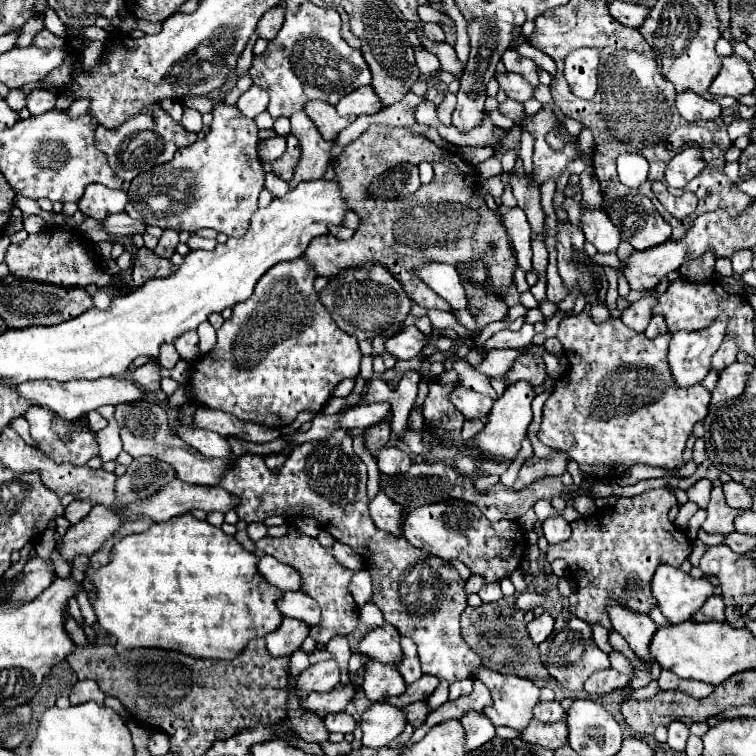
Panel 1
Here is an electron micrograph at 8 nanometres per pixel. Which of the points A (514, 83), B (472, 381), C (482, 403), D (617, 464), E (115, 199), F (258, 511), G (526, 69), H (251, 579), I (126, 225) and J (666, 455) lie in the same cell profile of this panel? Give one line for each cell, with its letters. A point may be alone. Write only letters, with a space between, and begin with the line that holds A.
A
B
C
D J
E
F
G
H
I

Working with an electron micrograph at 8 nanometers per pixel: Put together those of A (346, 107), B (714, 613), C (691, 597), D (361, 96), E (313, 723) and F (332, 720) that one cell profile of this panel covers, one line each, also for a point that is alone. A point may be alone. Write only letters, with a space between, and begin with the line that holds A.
A D
B
C
E
F

